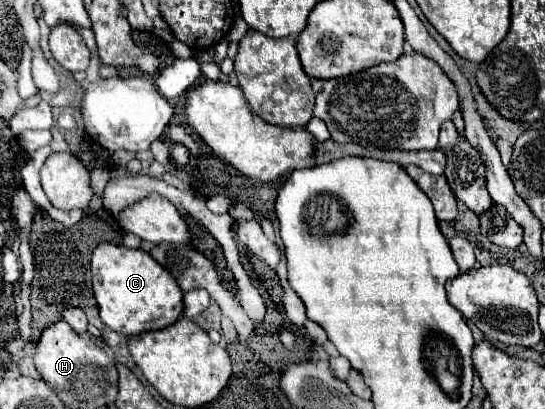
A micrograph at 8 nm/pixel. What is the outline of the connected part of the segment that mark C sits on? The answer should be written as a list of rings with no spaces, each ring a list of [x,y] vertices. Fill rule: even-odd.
[[[109,242],[99,244],[93,250],[93,292],[99,304],[101,320],[115,332],[123,336],[137,336],[151,330],[161,330],[175,324],[183,314],[183,290],[177,286],[177,280],[143,250],[131,250],[127,246],[115,246]]]

